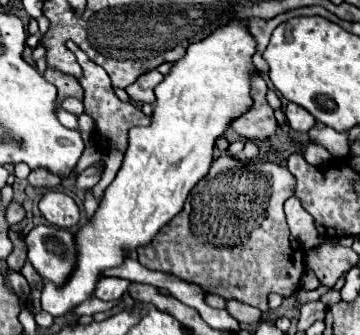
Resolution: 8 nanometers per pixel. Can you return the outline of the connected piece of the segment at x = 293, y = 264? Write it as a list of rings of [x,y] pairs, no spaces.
[[[219,156],[213,160],[207,176],[195,184],[183,212],[143,248],[137,248],[139,262],[149,270],[163,270],[175,274],[191,284],[201,286],[209,294],[219,294],[225,300],[239,300],[267,312],[267,294],[279,292],[283,298],[293,296],[301,286],[301,272],[305,272],[305,250],[291,236],[285,222],[283,204],[295,194],[295,178],[285,166],[257,160],[243,162],[233,156]]]

